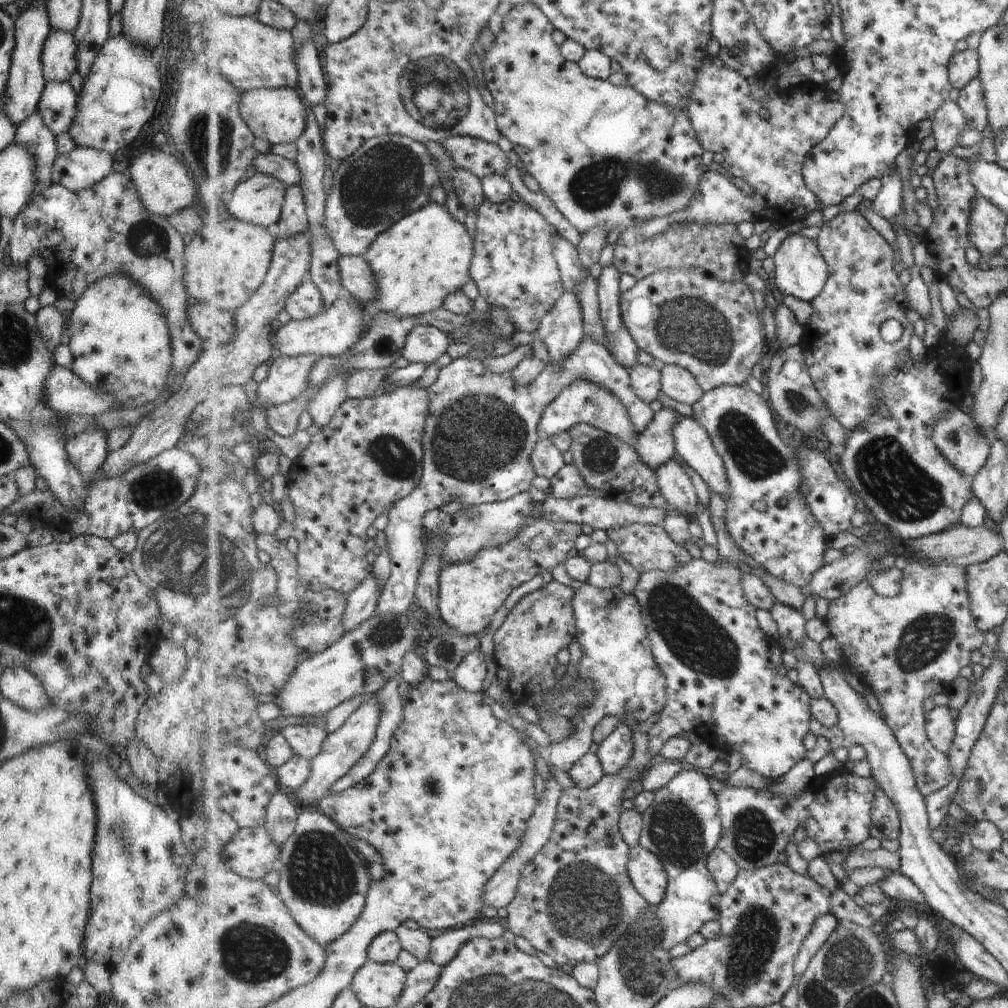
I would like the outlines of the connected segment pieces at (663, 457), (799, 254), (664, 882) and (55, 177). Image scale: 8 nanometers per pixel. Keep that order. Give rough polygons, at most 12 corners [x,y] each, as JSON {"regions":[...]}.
{"regions":[[[670,407],[655,413],[635,450],[657,470],[678,452]],[[790,232],[773,257],[781,293],[811,304],[830,266],[815,240]],[[639,844],[630,847],[630,879],[657,908],[666,897],[666,866]],[[75,145],[57,155],[51,184],[79,192],[112,171],[112,154]]]}

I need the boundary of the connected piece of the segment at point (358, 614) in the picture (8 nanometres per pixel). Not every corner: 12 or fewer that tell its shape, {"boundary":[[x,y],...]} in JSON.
{"boundary":[[373,575],[348,594],[342,625],[357,630],[375,616],[381,594]]}

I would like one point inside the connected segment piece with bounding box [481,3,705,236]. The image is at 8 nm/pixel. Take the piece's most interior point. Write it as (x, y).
(608, 157)

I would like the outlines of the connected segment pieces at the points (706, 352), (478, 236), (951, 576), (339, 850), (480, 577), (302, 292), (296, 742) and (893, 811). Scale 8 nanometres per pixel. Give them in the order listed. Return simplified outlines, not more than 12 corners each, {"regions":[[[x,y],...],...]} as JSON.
{"regions":[[[700,269],[621,295],[640,350],[707,392],[769,348],[753,292]],[[485,199],[470,273],[536,335],[565,291],[558,230],[523,200]],[[907,558],[822,621],[872,689],[923,796],[951,784],[925,698],[985,644],[966,567]],[[298,816],[278,894],[324,947],[362,916],[373,880],[354,836]],[[544,519],[440,574],[451,631],[485,633],[511,592],[583,532]],[[311,280],[287,297],[292,319],[318,317],[325,308],[322,290]],[[319,725],[281,730],[295,755],[312,761],[328,733]],[[878,786],[870,836],[899,840],[900,816]]]}

